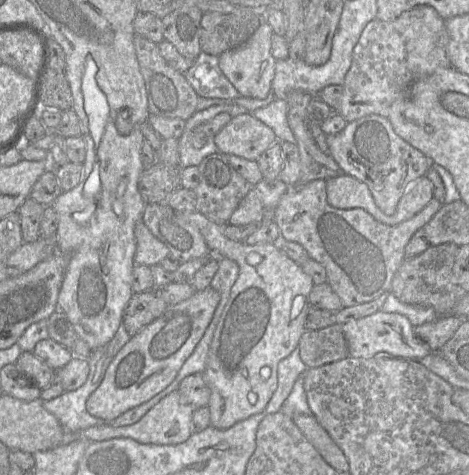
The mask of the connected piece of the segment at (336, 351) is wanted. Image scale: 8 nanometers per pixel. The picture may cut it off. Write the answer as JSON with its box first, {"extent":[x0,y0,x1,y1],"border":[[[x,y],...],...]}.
{"extent":[298,323,349,368],"border":[[[335,323],[314,331],[305,330],[298,349],[308,368],[317,368],[349,357],[342,325]]]}

